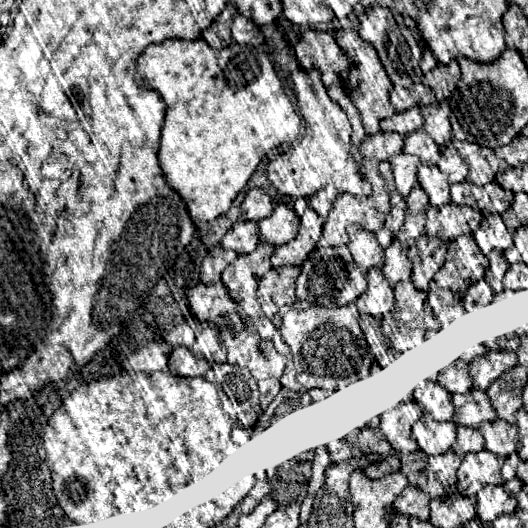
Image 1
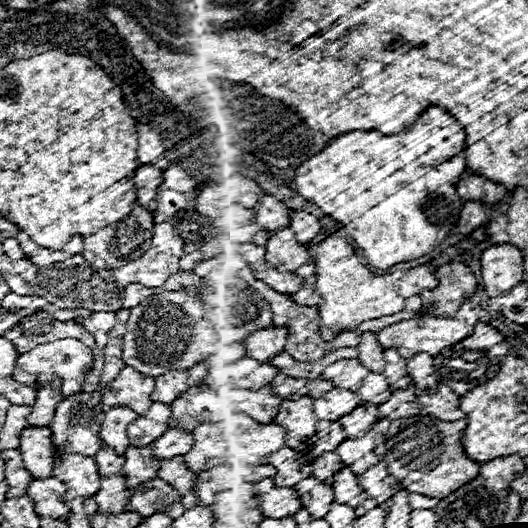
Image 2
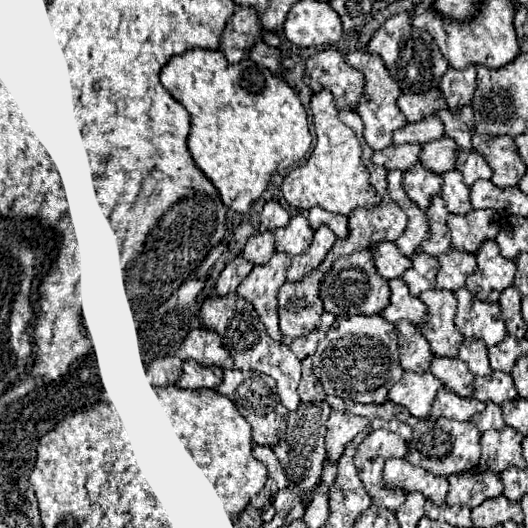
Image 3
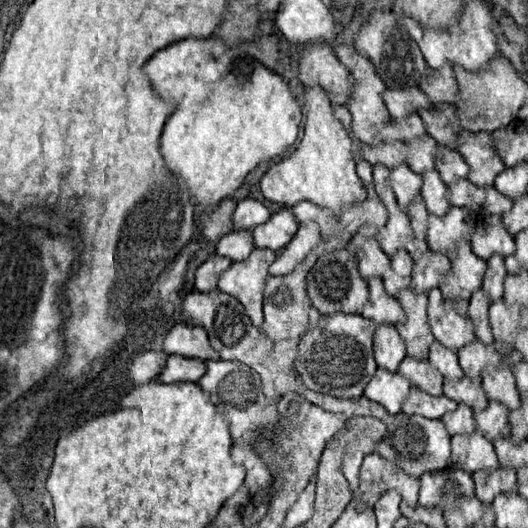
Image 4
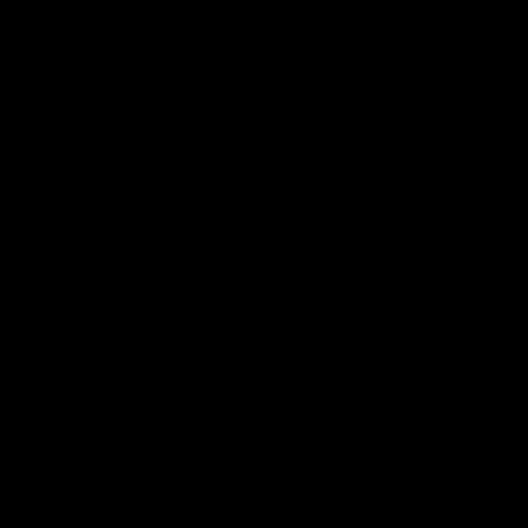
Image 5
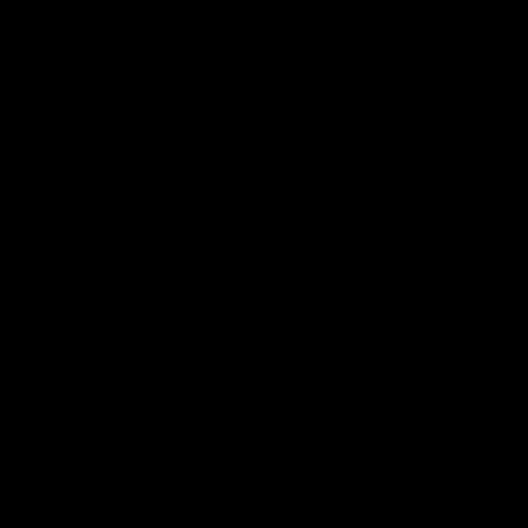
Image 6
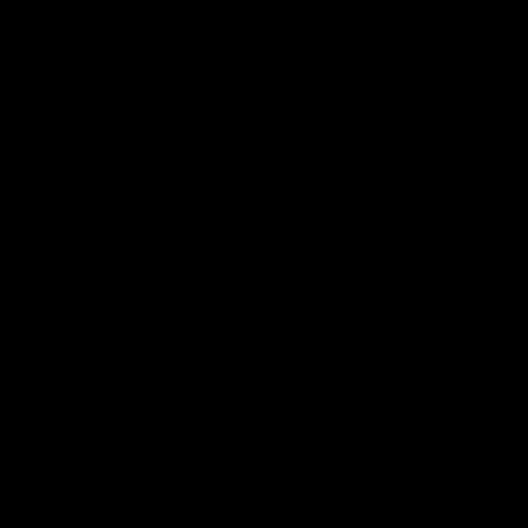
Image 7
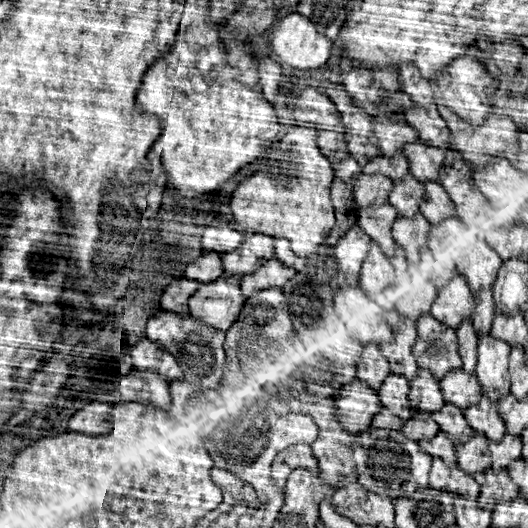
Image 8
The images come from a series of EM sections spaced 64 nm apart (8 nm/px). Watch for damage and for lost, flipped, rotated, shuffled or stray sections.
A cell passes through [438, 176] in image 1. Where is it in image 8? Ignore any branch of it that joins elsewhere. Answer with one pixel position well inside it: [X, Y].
[411, 233]

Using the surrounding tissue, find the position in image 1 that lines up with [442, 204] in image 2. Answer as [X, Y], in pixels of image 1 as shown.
[240, 61]

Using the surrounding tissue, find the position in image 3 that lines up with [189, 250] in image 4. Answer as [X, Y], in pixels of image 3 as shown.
[217, 252]

